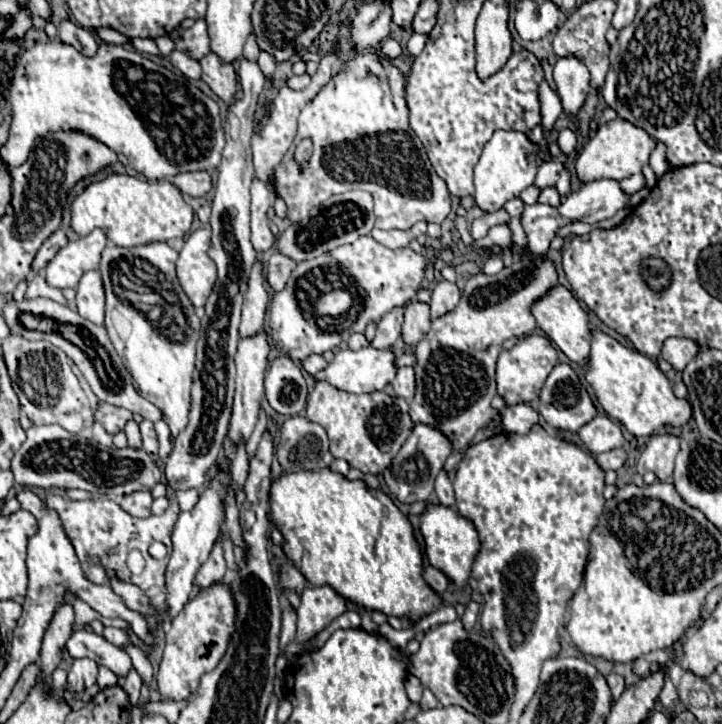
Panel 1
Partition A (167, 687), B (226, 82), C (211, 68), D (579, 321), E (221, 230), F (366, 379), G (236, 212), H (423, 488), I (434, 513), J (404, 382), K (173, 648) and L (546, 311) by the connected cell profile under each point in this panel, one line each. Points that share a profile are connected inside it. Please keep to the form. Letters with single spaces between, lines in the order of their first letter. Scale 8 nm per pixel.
A K
B C
D L
E G
F
H
I
J

